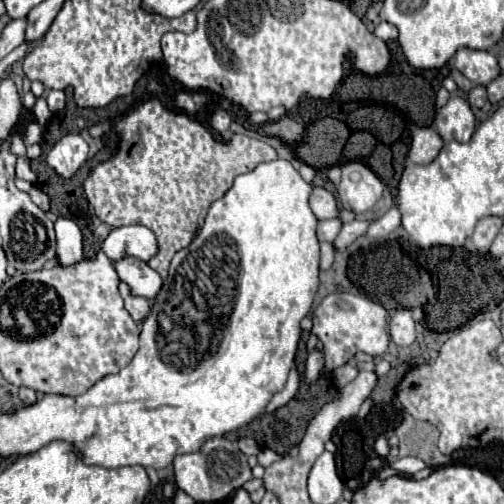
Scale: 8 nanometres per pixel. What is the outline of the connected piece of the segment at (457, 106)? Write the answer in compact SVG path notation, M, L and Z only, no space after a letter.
M451 97L435 115L435 127L443 141L469 141L475 131L475 115L469 103L461 97Z

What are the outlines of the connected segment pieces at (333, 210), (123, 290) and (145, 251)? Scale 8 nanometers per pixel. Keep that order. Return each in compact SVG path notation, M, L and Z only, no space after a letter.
M313 187L311 209L317 215L317 219L333 219L333 217L339 215L339 207L337 207L335 195L329 193L323 187Z
M119 283L119 293L121 293L121 297L125 301L125 309L129 311L133 321L143 321L147 317L147 313L149 313L149 307L151 307L149 301L145 297L135 297L131 293L129 285L125 285L125 283Z
M129 225L113 229L107 239L103 239L105 255L115 261L125 255L133 255L141 261L149 261L157 255L157 237L149 227Z

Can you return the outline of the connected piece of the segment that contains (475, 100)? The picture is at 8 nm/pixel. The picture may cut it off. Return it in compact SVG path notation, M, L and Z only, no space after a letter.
M473 87L469 91L469 103L473 107L483 107L483 103L487 101L487 93L485 93L485 87Z

